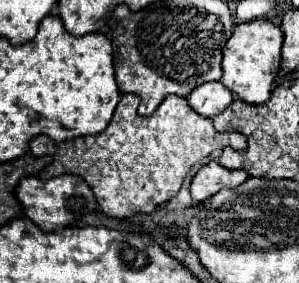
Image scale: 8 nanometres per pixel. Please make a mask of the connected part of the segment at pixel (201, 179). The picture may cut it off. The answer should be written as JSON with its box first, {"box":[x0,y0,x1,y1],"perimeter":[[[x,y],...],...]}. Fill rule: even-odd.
{"box":[191,161,249,203],"perimeter":[[[209,161],[195,173],[195,177],[191,181],[191,197],[195,203],[201,203],[209,195],[215,195],[217,191],[221,191],[225,187],[233,189],[233,187],[241,185],[247,177],[249,175],[243,169],[231,171],[231,169],[221,167],[217,161]]]}

